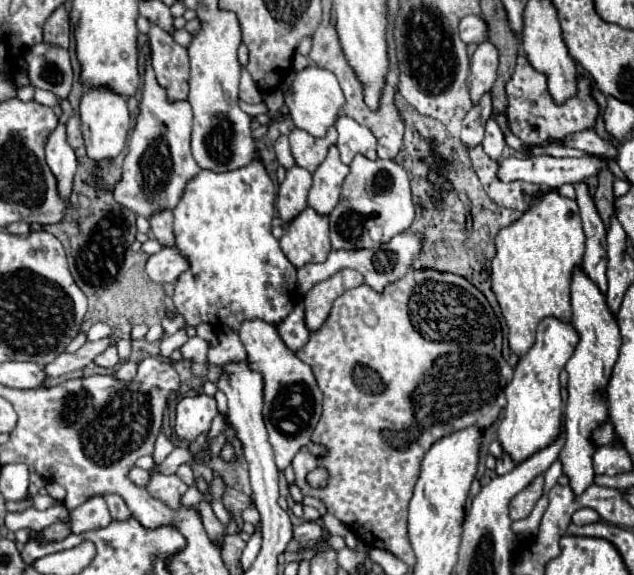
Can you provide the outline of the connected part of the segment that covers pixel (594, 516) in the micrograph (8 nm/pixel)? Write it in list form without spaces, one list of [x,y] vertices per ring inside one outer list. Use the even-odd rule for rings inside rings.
[[[578,509],[574,515],[572,515],[572,523],[576,525],[588,525],[588,523],[596,523],[600,517],[594,509]]]

